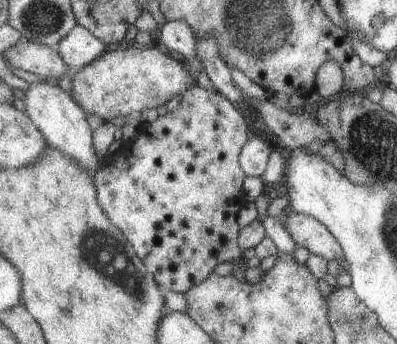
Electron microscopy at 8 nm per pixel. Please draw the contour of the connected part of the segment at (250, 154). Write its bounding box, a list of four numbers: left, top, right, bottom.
[240,134,275,177]

